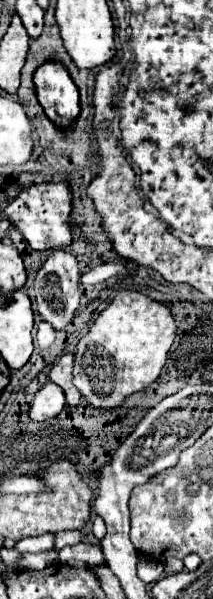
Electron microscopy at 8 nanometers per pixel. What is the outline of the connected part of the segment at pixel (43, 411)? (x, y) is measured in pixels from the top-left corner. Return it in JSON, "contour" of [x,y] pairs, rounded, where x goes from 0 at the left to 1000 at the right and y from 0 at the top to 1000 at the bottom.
{"contour":[[[225,636],[160,663],[160,673],[141,679],[141,699],[225,703],[263,696],[300,683],[300,676],[300,653],[272,643],[244,643],[244,636]]]}

